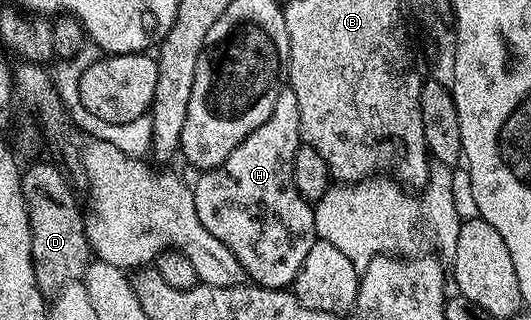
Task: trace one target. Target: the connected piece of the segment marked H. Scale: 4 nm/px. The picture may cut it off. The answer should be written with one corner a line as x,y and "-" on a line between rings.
284,86
268,122
264,122
264,126
256,126
256,130
252,130
252,134
248,134
248,138
244,138
232,154
228,154
219,168
203,171
199,175
202,177
192,184
196,214
200,214
204,230
208,230
212,238
220,238
220,242
236,254
236,262
244,266
247,277
259,288
289,289
318,235
311,201
305,200
300,190
296,190
296,182
292,182
292,158
296,158
301,138
300,102
296,102
294,91

